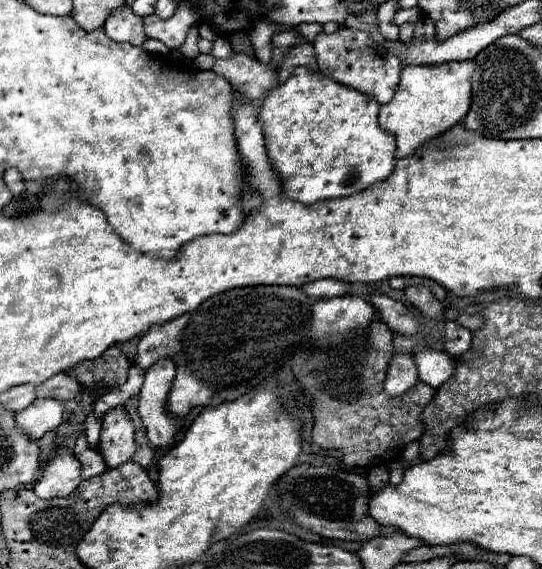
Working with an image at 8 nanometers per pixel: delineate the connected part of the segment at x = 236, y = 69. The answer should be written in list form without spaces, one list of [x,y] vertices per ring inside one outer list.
[[[234,52],[226,60],[216,60],[214,72],[224,76],[236,92],[248,100],[258,100],[276,88],[276,68],[270,64],[260,64],[255,55]]]

